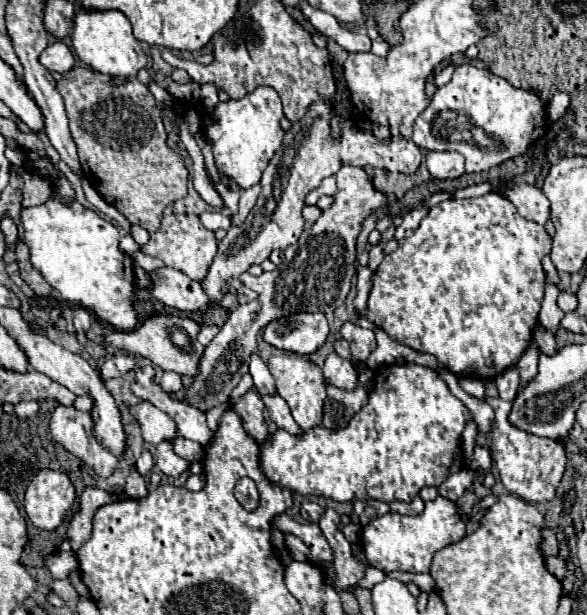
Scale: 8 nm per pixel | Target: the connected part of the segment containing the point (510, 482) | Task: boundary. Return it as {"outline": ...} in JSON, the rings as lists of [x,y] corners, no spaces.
{"outline":[[[464,377],[464,379],[460,379],[460,387],[472,397],[486,399],[496,411],[496,423],[494,423],[494,429],[492,429],[490,451],[492,451],[492,459],[494,459],[494,465],[498,467],[498,473],[500,473],[500,479],[502,479],[504,487],[512,495],[518,495],[520,499],[524,499],[528,503],[548,503],[548,501],[552,501],[556,497],[556,489],[560,485],[560,479],[566,471],[564,445],[560,441],[546,439],[546,437],[538,439],[534,435],[524,433],[524,431],[516,429],[514,425],[510,425],[508,413],[510,413],[512,403],[504,401],[500,397],[488,399],[484,395],[484,383],[482,381]]]}

